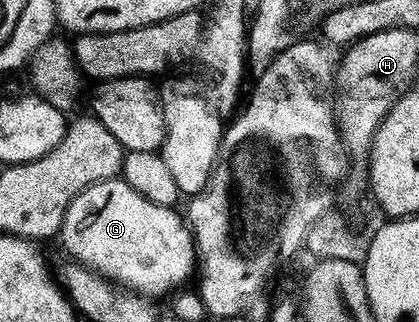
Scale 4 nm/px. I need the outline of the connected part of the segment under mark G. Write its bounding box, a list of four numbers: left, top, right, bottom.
[61,176,197,300]

